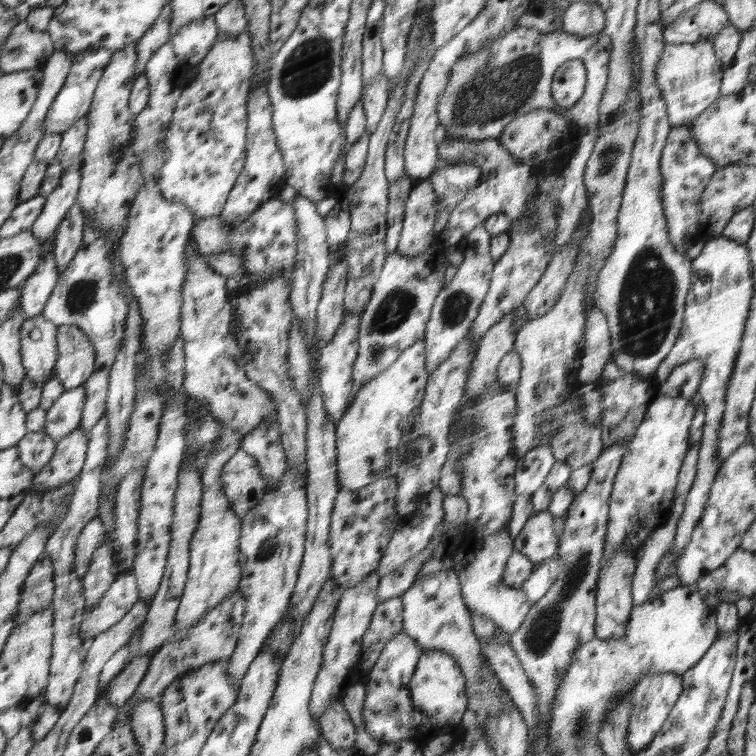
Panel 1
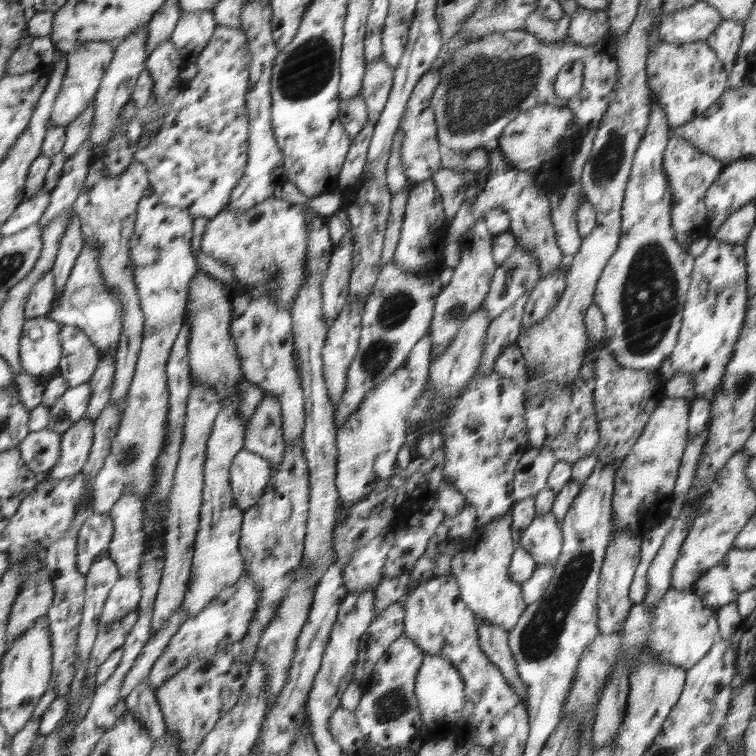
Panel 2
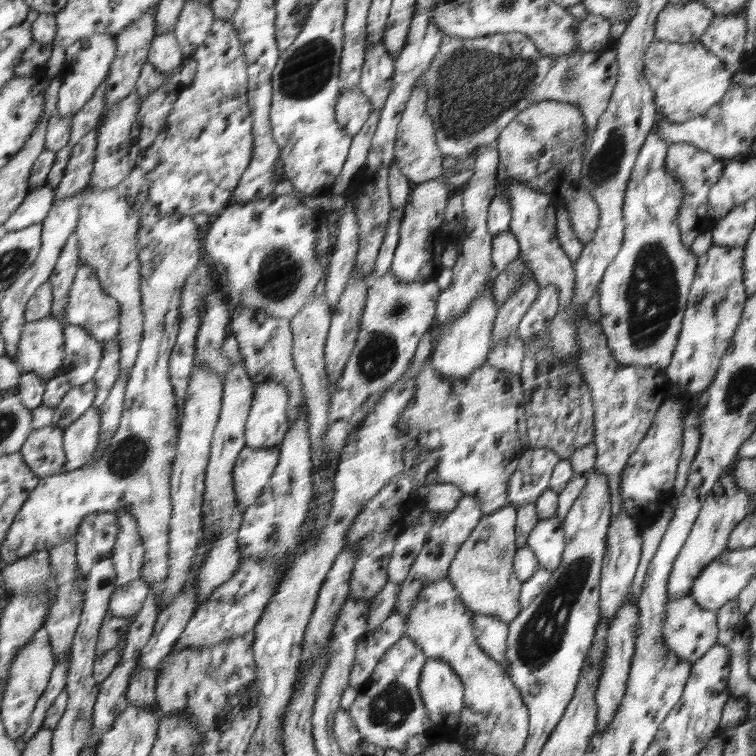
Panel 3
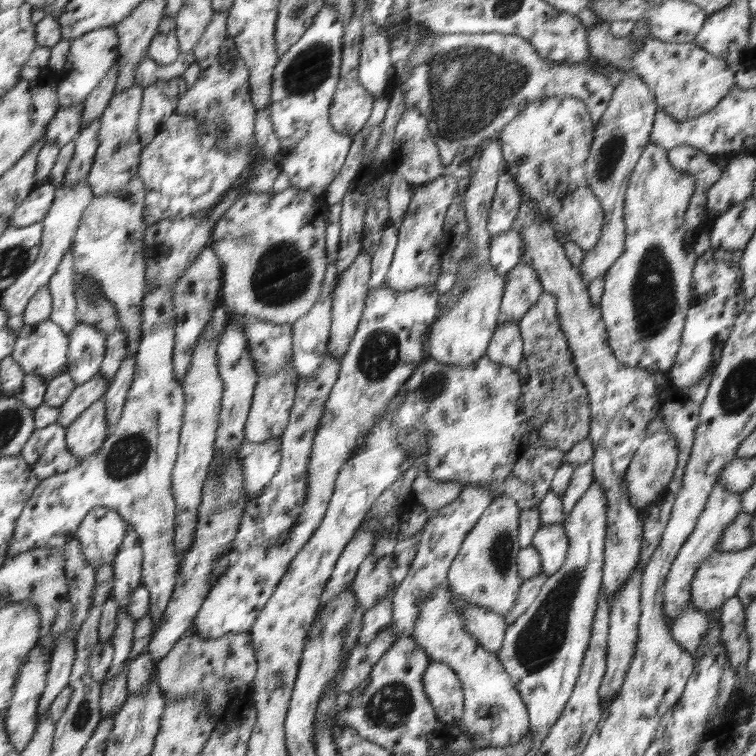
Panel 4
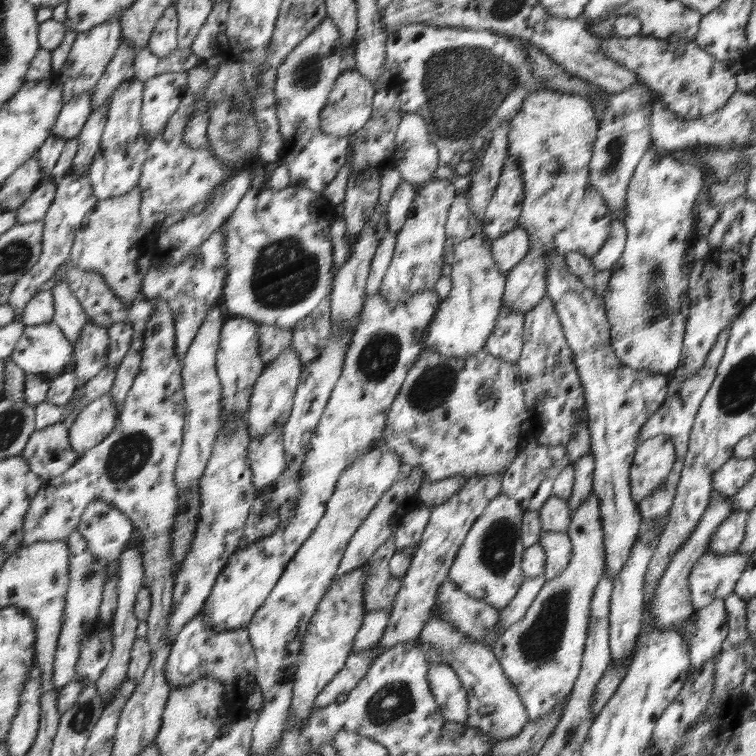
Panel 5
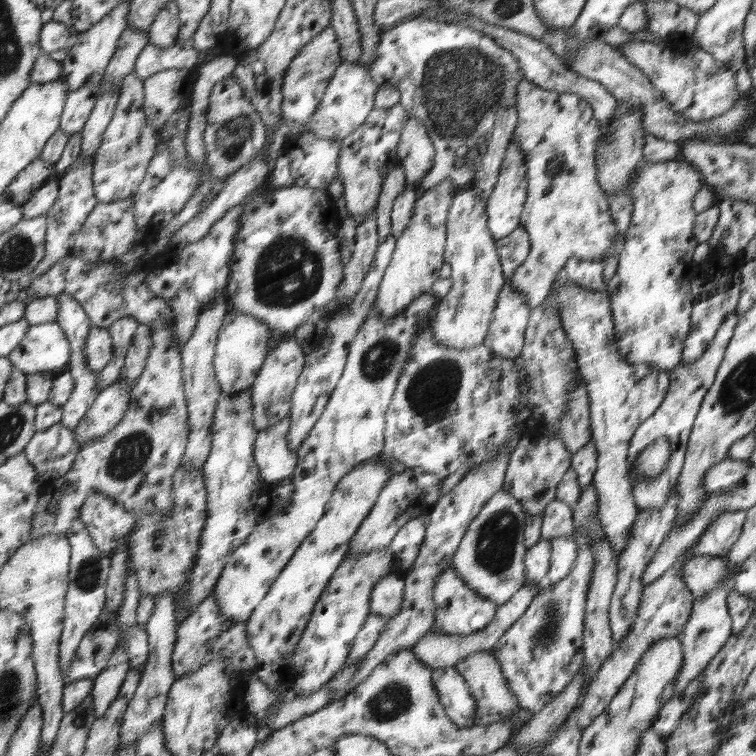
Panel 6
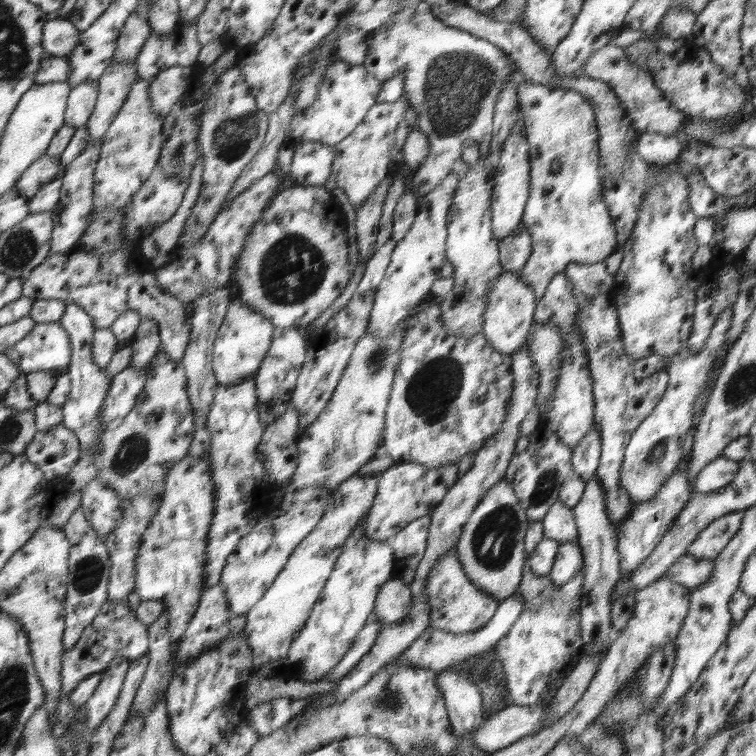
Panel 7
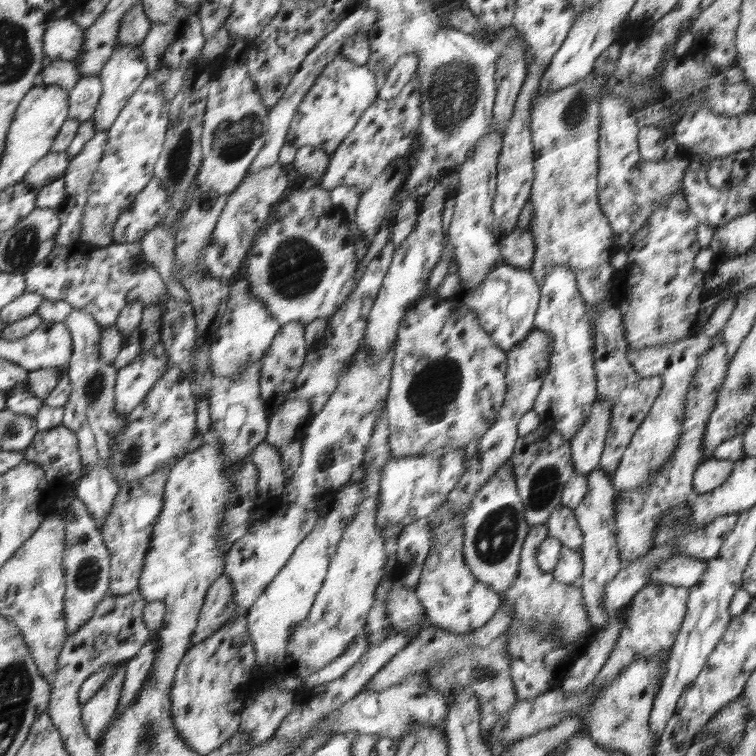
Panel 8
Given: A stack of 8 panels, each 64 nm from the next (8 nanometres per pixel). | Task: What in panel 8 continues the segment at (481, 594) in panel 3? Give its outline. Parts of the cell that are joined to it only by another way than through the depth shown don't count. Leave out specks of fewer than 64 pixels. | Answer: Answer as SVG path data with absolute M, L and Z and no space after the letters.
M511 460L499 468L476 493L464 519L464 563L476 580L504 595L513 587L520 572L521 548L530 532L525 505L517 488L516 471Z

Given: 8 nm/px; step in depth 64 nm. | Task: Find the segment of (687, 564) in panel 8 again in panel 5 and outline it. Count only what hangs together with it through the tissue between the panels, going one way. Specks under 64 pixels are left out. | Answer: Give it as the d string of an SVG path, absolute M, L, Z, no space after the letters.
M704 553L690 572L689 588L694 609L702 609L716 599L725 601L746 570L751 553Z

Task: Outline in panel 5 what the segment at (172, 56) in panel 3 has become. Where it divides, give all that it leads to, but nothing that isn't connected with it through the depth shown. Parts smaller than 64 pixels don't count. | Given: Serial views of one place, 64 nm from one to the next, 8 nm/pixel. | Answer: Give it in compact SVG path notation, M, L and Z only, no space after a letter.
M173 4L161 16L160 22L149 42L151 51L160 58L172 56L179 49L179 10Z

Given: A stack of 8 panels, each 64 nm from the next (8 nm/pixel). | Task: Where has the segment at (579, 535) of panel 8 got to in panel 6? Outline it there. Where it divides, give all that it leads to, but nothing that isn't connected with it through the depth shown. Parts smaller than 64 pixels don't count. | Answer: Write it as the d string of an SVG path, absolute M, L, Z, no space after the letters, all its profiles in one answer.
M554 499L541 514L541 536L546 540L570 537L575 528L572 506L561 500Z

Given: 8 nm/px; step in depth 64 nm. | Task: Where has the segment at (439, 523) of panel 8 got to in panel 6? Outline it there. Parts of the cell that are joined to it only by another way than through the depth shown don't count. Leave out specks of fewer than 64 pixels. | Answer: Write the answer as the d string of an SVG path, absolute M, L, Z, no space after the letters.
M450 564L448 569L436 579L434 583L434 626L436 631L448 635L470 635L482 631L494 619L498 606L492 600L476 595L474 591L466 587L466 583L456 575L454 566Z

